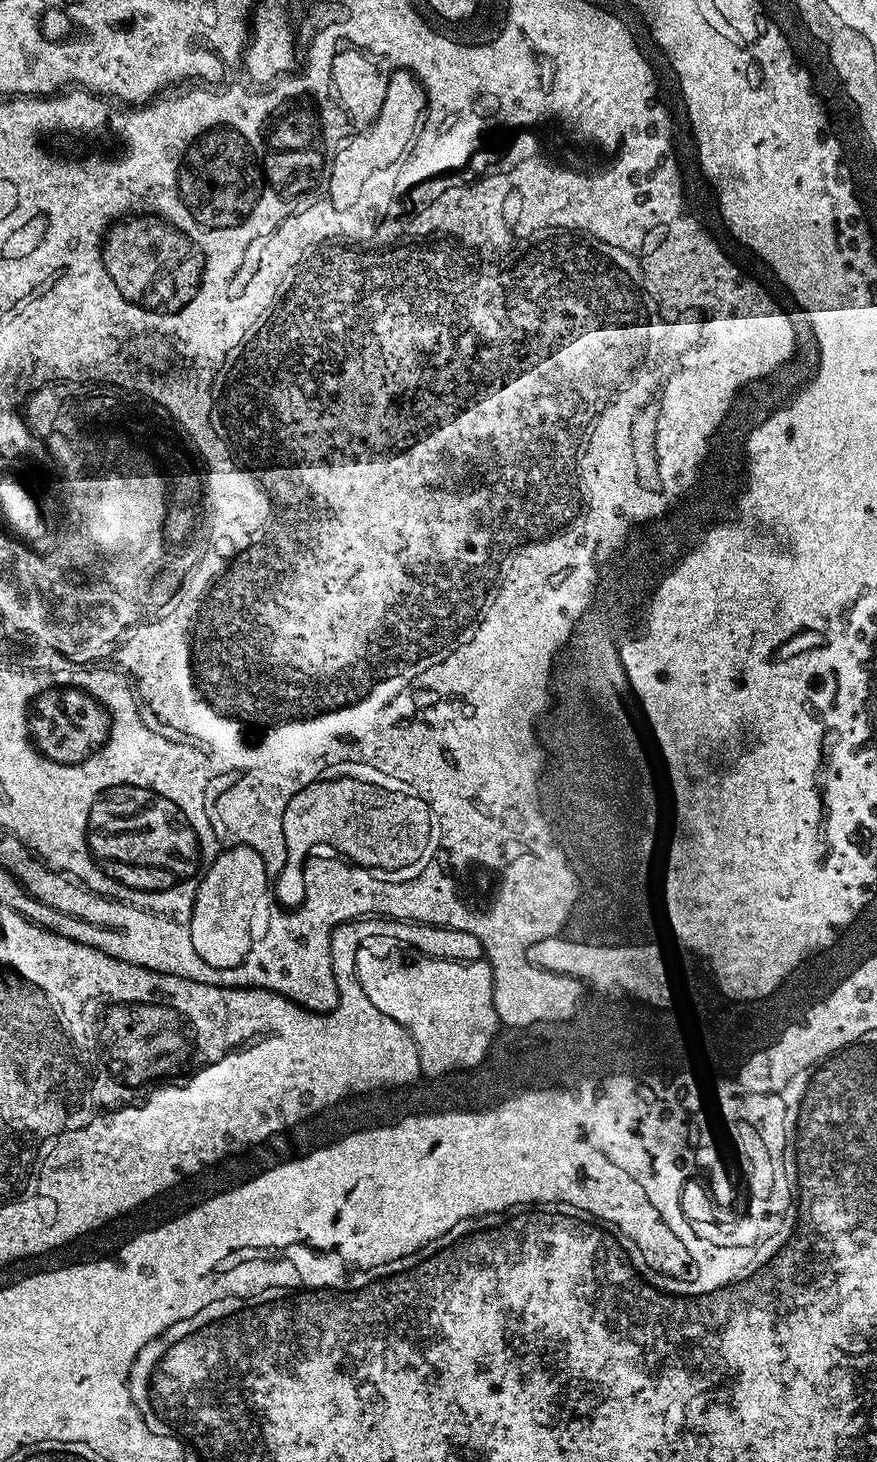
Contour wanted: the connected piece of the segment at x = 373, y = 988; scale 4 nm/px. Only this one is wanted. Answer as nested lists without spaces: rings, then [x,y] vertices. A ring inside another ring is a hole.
[[[380,936],[380,966],[376,971],[363,971],[358,982],[368,1001],[412,1037],[420,1072],[424,1076],[444,1078],[454,1074],[454,1066],[466,1069],[470,1064],[470,1048],[484,1048],[497,1039],[498,1021],[492,1005],[492,966],[487,959],[439,960],[419,955],[402,944],[395,944],[390,938]]]

